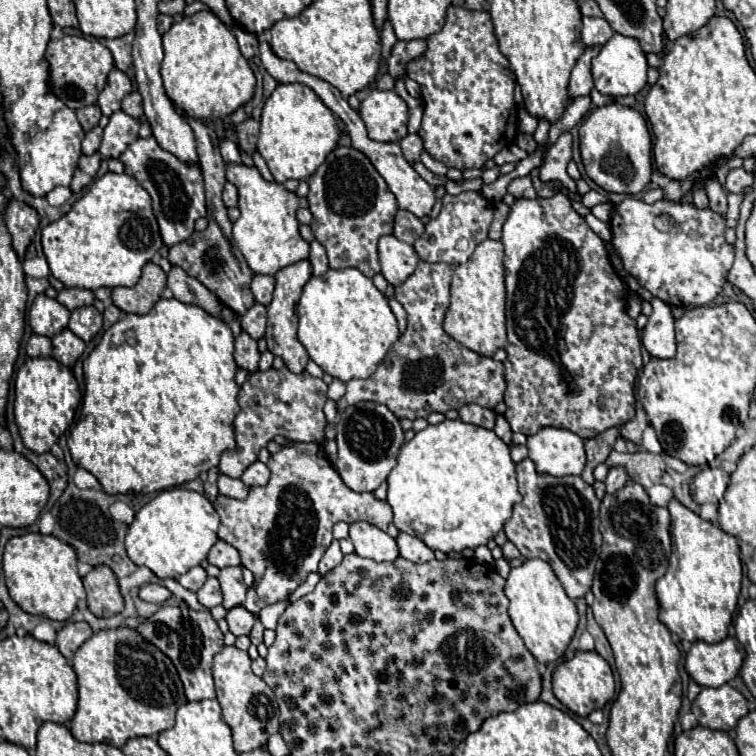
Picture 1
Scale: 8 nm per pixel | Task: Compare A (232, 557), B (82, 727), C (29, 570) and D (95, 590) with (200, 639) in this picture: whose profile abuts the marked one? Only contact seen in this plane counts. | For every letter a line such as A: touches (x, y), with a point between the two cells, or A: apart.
A: apart
B: touches (167, 657)
C: apart
D: apart

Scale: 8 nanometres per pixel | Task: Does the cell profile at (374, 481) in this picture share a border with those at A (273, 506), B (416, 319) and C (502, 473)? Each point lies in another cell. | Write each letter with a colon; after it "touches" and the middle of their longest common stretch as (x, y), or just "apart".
A: touches (347, 486)
B: touches (375, 403)
C: touches (395, 460)

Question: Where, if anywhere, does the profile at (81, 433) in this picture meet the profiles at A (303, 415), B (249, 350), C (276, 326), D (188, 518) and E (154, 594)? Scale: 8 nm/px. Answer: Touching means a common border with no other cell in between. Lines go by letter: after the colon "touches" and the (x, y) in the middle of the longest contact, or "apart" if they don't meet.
A: touches (233, 428)
B: touches (233, 355)
C: apart
D: touches (168, 488)
E: apart

